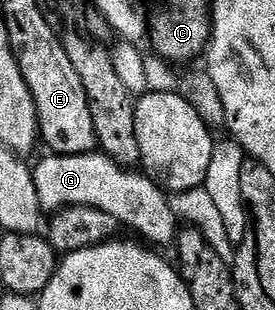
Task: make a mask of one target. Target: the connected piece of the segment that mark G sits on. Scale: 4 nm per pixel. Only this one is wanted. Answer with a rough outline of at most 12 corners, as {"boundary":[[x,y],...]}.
{"boundary":[[98,150],[47,154],[39,207],[93,206],[148,245],[171,246],[168,193]]}

